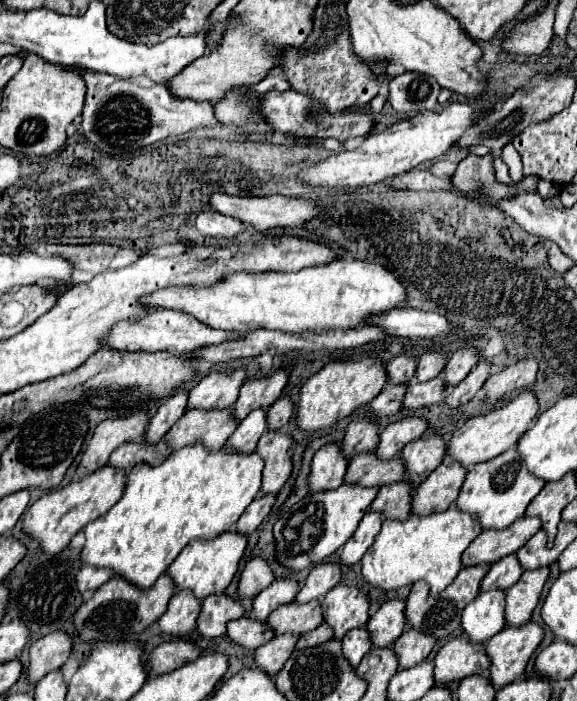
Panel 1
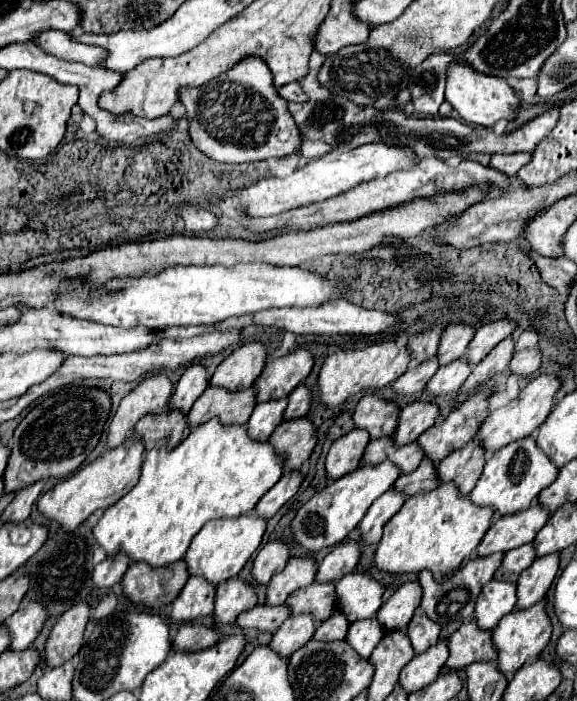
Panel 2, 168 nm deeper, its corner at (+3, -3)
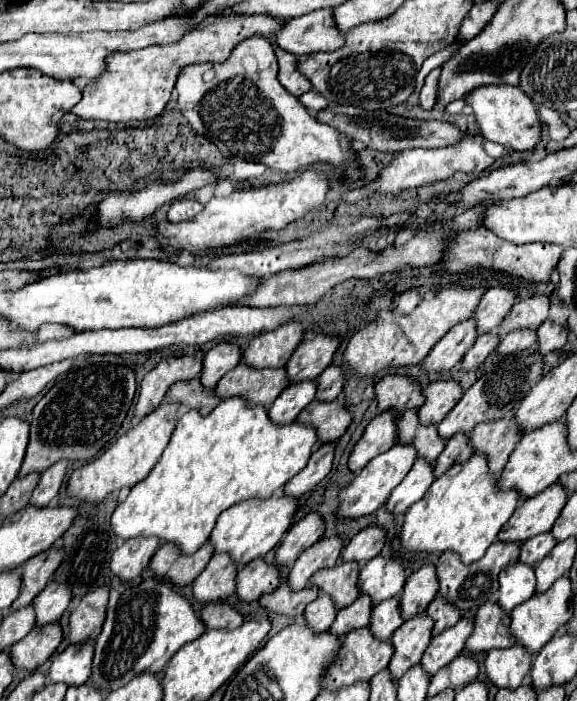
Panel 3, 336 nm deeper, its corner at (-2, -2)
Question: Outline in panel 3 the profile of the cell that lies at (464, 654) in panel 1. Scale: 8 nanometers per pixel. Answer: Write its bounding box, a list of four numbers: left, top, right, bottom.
[466,602,516,654]

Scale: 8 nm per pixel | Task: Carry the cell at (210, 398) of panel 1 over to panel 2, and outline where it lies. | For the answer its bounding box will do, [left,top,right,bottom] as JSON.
[211,343,265,391]

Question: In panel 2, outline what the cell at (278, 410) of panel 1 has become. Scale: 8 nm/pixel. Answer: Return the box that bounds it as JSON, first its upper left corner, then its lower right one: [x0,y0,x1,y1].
[283,385,311,419]

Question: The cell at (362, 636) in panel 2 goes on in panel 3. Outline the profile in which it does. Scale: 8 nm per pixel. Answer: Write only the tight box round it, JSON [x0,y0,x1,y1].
[370,596,404,640]

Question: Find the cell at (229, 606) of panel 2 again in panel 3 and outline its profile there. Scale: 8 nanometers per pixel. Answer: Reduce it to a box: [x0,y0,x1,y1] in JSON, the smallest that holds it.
[238,558,280,602]

